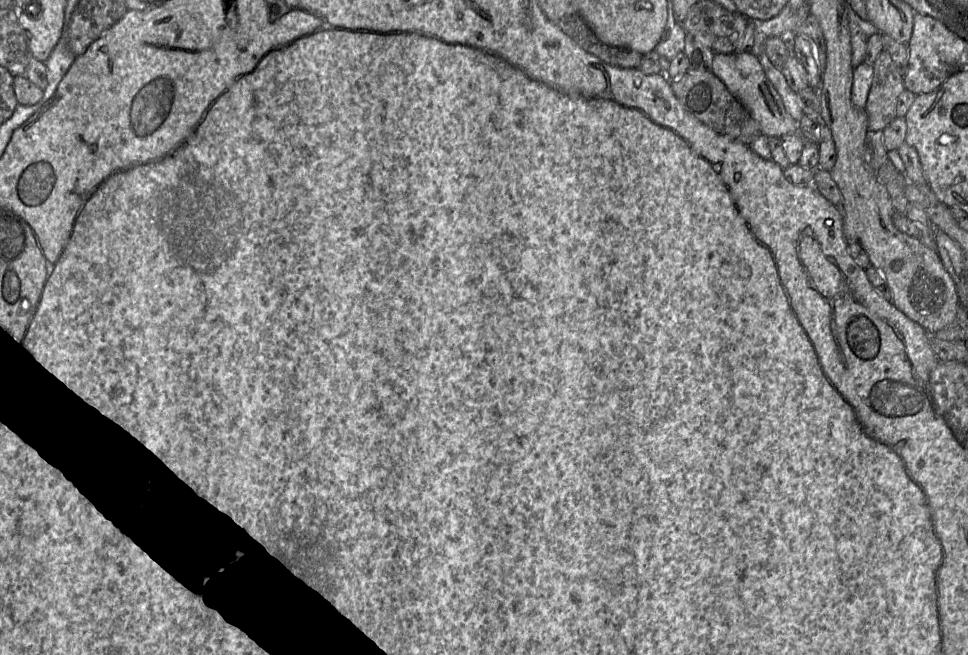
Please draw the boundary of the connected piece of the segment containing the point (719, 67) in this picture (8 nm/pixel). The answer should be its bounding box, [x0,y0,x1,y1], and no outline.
[712,53,809,142]

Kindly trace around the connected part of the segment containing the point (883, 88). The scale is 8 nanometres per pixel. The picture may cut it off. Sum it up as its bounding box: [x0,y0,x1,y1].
[865,50,905,131]

